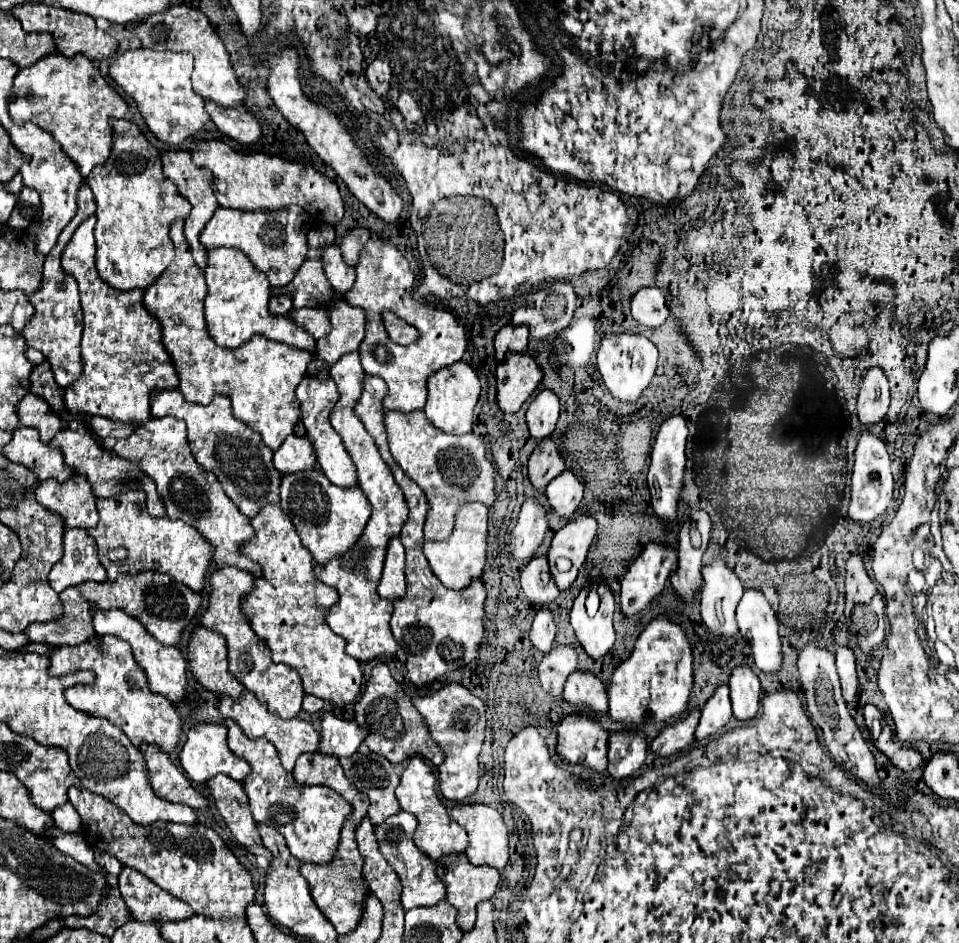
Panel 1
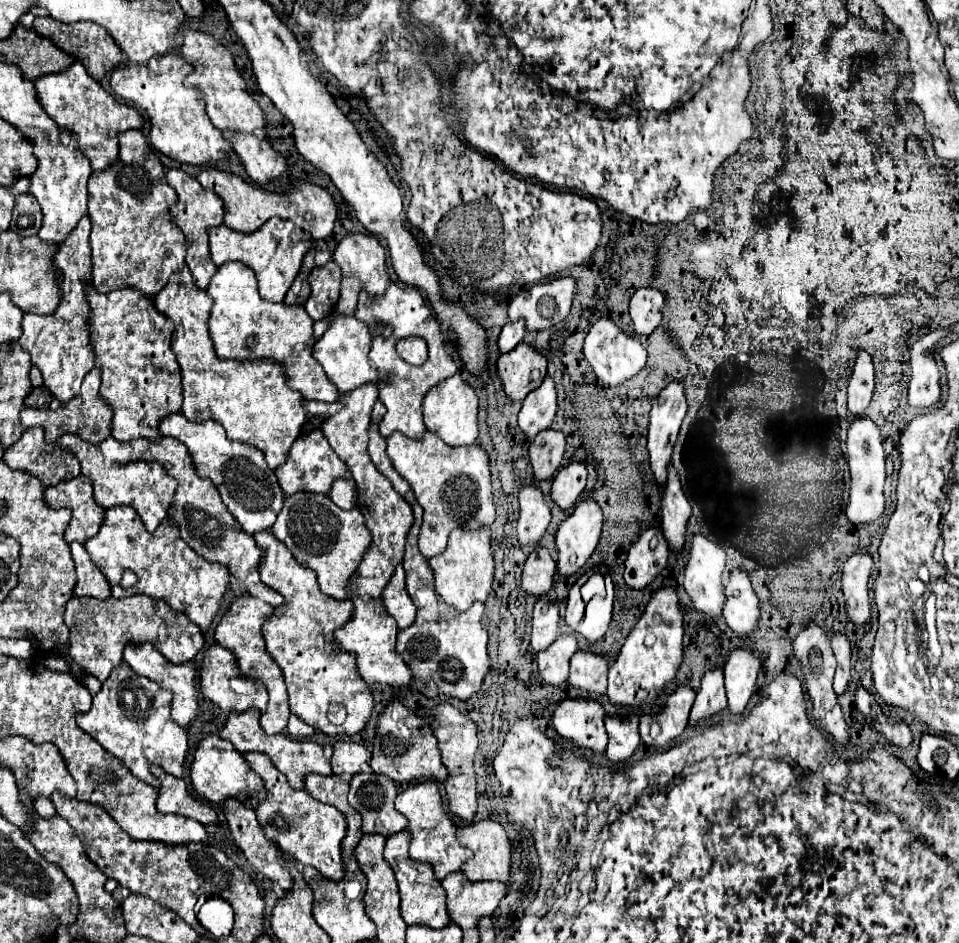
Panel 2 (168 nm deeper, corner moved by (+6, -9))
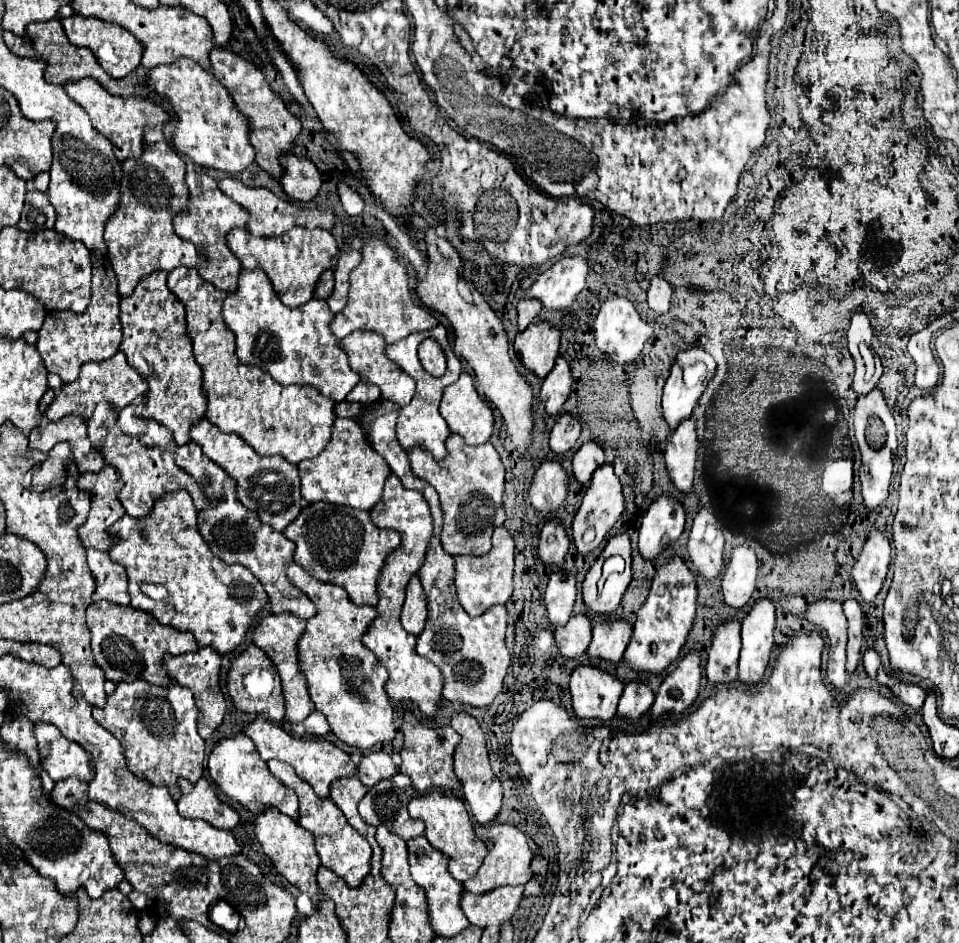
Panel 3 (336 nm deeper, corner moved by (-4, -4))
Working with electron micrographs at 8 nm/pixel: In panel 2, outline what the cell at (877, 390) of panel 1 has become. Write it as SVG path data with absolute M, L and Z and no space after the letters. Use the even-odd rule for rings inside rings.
M859 352L853 376L849 378L849 412L861 416L873 398L873 390L875 390L875 374L871 356L867 352Z

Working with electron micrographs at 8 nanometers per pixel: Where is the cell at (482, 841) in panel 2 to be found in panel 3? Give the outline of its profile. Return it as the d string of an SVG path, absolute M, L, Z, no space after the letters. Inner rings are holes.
M499 823L499 825L475 825L475 833L479 835L479 839L487 845L487 857L483 861L483 865L479 867L477 875L467 879L463 883L465 891L469 893L489 893L495 887L503 887L503 885L525 885L533 873L531 873L531 861L533 861L533 851L527 845L527 835L523 831L519 831L515 825L507 825L507 823Z

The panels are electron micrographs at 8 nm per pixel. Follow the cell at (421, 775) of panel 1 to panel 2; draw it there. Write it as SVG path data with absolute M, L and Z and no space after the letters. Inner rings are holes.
M419 782L419 784L409 784L405 790L399 792L395 800L395 808L407 818L407 830L411 834L411 846L409 846L409 856L417 862L427 862L433 866L435 876L443 880L449 872L459 870L469 856L469 848L463 848L457 838L455 838L455 824L449 818L449 814L443 808L441 794L435 782Z

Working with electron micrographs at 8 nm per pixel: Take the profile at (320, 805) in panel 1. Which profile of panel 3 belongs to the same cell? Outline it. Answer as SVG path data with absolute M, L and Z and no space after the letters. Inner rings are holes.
M271 759L269 763L269 771L281 781L285 783L289 789L293 789L299 797L299 825L305 827L307 831L311 831L315 835L317 841L317 853L321 857L323 867L335 871L339 877L345 879L347 885L351 887L359 887L365 879L365 875L371 871L371 845L367 843L367 839L363 835L359 835L349 823L347 819L343 819L343 813L335 807L335 803L331 799L321 799L315 795L315 791L311 789L311 785L307 781L303 781L301 777L297 777L297 773L281 763Z

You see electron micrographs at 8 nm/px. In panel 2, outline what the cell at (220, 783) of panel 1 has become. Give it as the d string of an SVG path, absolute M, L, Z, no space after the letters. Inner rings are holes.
M227 798L221 806L223 806L223 814L227 818L231 836L235 840L235 844L243 850L245 858L269 880L279 884L283 890L289 890L291 876L279 864L279 858L287 858L287 856L281 854L277 850L277 846L265 838L259 822L255 818L255 812L251 808L245 808L235 798Z

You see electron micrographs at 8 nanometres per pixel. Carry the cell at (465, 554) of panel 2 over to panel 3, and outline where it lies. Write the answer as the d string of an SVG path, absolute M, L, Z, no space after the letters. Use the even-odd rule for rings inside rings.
M505 527L493 531L493 549L481 557L461 555L455 557L455 587L457 599L471 619L483 615L493 605L505 605L513 595L513 561L515 561L515 541Z

